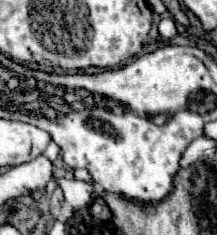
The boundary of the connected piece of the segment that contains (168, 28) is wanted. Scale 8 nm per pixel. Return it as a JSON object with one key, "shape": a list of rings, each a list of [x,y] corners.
{"shape":[[[172,18],[160,20],[160,24],[158,24],[158,34],[160,34],[164,40],[174,38],[174,36],[176,36],[176,24],[174,24],[174,20],[172,20]]]}

